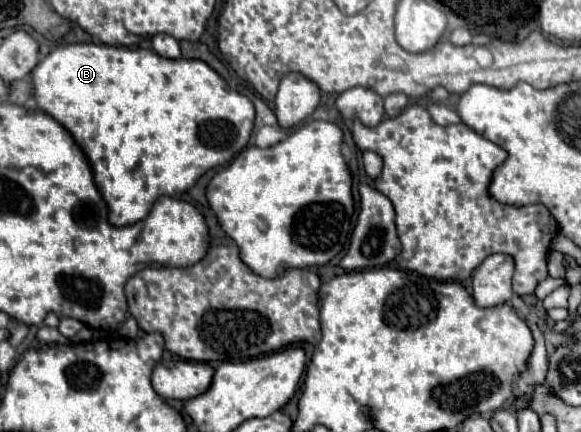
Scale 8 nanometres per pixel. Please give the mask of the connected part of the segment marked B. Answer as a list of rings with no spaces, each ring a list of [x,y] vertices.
[[[74,43],[74,45],[56,47],[34,67],[32,83],[34,83],[34,95],[36,95],[38,109],[48,113],[52,119],[56,119],[74,137],[78,147],[84,151],[84,155],[86,155],[86,159],[92,167],[92,173],[94,173],[96,189],[100,191],[102,199],[108,205],[108,221],[116,227],[132,225],[132,223],[140,221],[142,217],[146,217],[146,213],[150,213],[150,209],[152,209],[152,205],[158,197],[184,193],[208,169],[226,165],[234,155],[238,155],[248,145],[248,139],[250,139],[250,133],[252,133],[252,127],[254,127],[254,105],[252,105],[252,101],[248,97],[232,91],[226,85],[226,81],[212,67],[208,67],[204,61],[198,61],[198,59],[166,59],[166,57],[160,57],[154,51],[148,51],[148,49],[126,49],[126,47],[94,45],[94,43]]]

